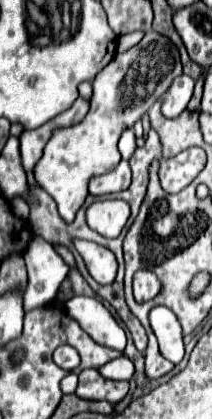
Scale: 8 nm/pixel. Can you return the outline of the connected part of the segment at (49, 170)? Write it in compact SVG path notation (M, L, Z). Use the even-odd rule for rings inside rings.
M147 32L137 46L117 54L113 62L95 76L87 116L71 128L55 130L33 170L37 186L41 186L57 202L59 214L65 222L73 222L77 210L83 206L89 194L89 178L105 174L119 164L121 156L117 140L121 132L141 120L141 116L159 100L159 96L165 94L175 76L181 72L181 60L175 44L157 32Z

